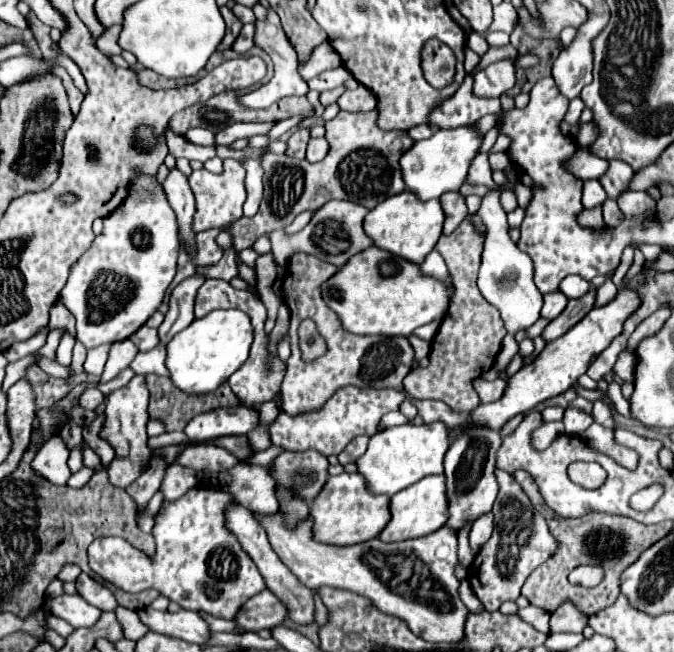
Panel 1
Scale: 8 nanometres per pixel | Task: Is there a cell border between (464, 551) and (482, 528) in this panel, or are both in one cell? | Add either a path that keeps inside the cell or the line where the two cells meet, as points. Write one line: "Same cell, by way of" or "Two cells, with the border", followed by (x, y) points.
Two cells, with the border (469, 527), (470, 531), (468, 536), (468, 542), (472, 554), (474, 554), (474, 556)

